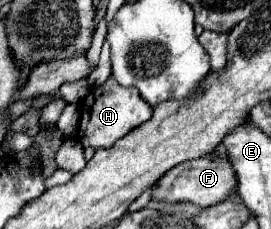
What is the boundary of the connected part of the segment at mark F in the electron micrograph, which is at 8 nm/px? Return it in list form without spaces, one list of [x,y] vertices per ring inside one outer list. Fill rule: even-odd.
[[[212,154],[212,156],[188,160],[166,172],[156,184],[154,198],[166,202],[194,202],[202,208],[208,208],[212,204],[224,202],[226,198],[232,196],[232,192],[236,192],[236,172],[232,172],[232,162],[228,160],[228,156]]]

